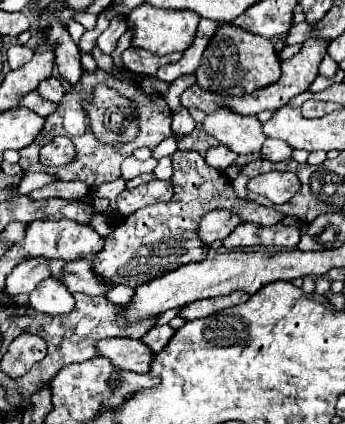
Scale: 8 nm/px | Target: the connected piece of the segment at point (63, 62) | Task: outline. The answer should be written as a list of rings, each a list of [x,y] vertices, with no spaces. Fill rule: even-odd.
[[[58,21],[50,23],[50,39],[54,39],[54,43],[56,43],[56,51],[54,53],[56,53],[56,65],[58,65],[58,71],[60,71],[62,79],[68,81],[74,87],[82,85],[84,69],[80,65],[80,49],[70,39],[68,31],[64,31],[58,25]]]

